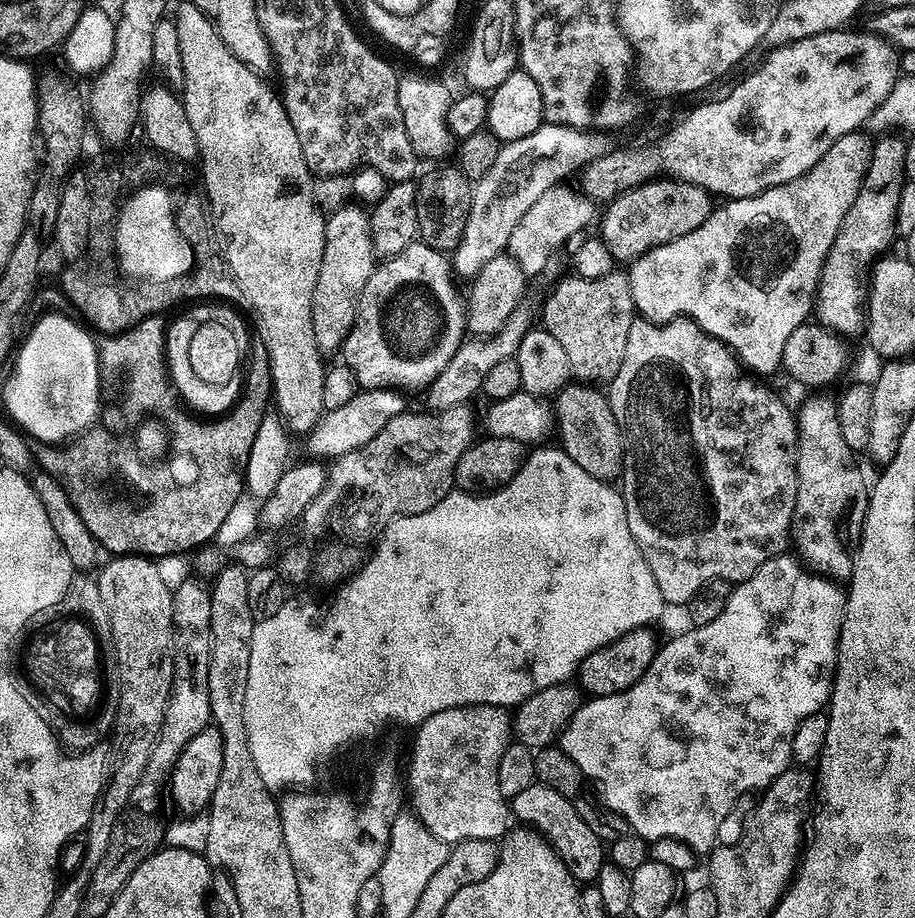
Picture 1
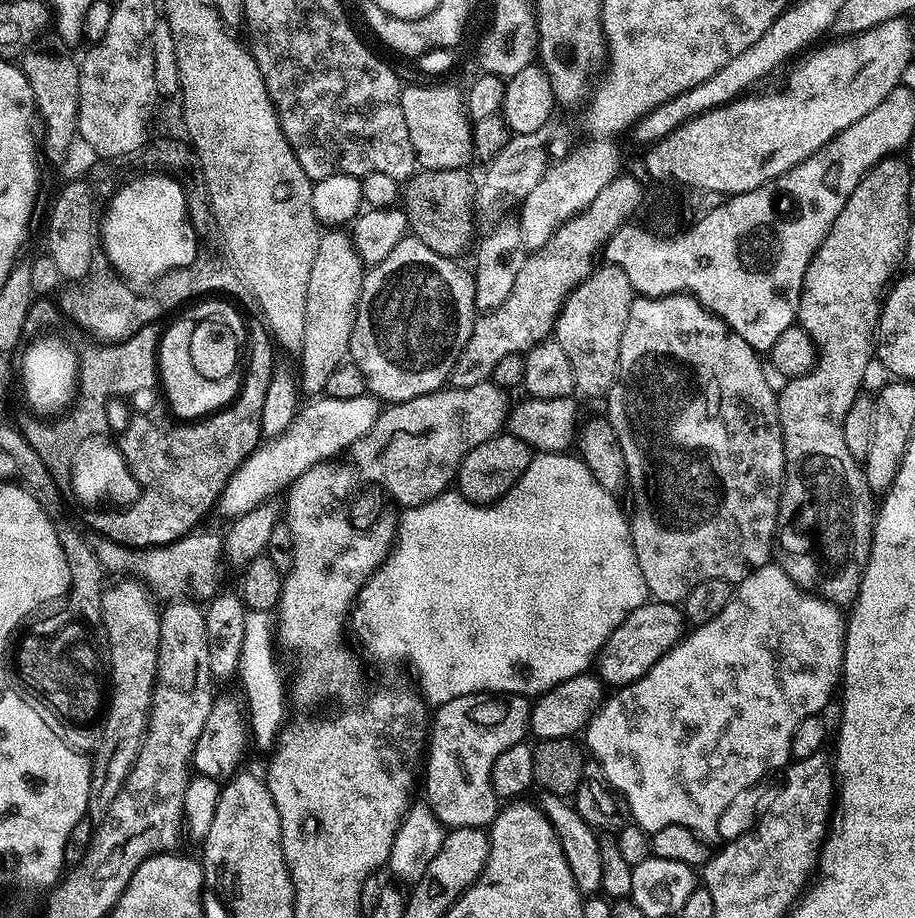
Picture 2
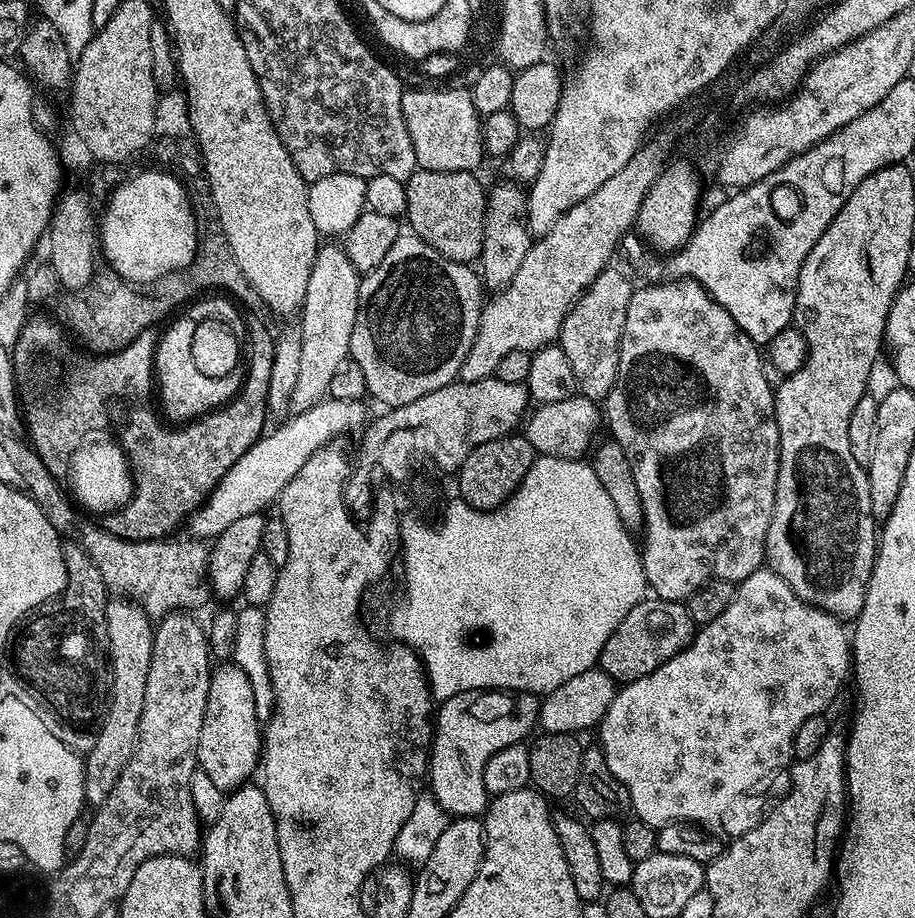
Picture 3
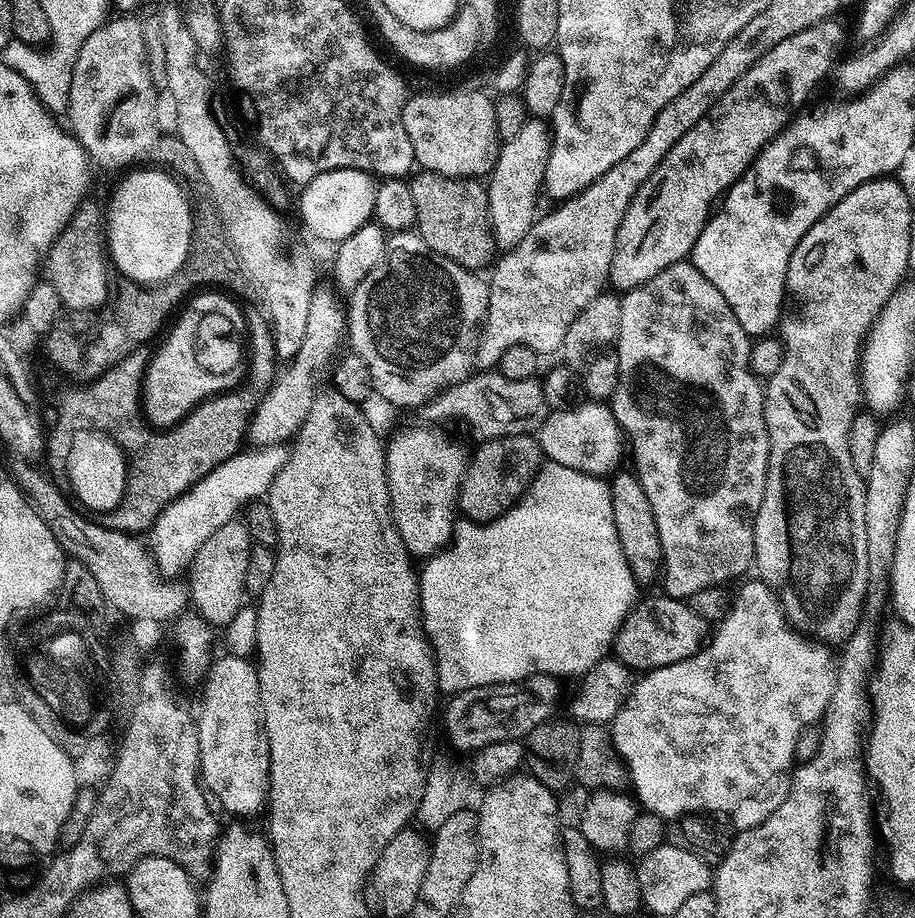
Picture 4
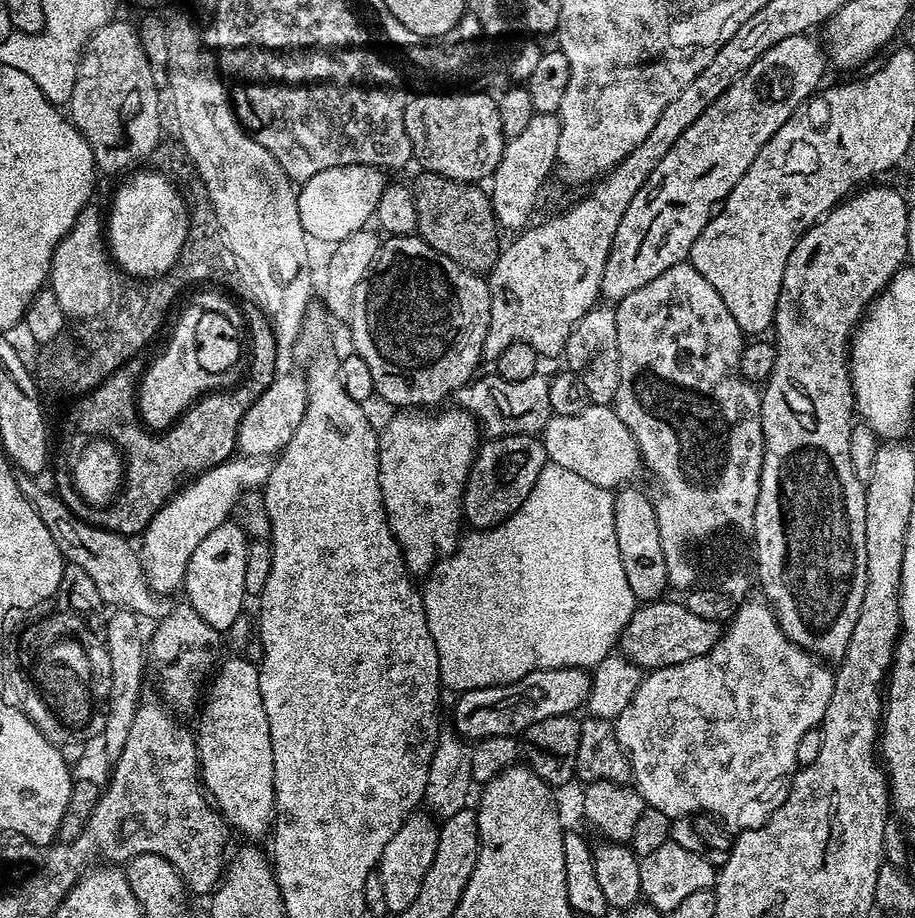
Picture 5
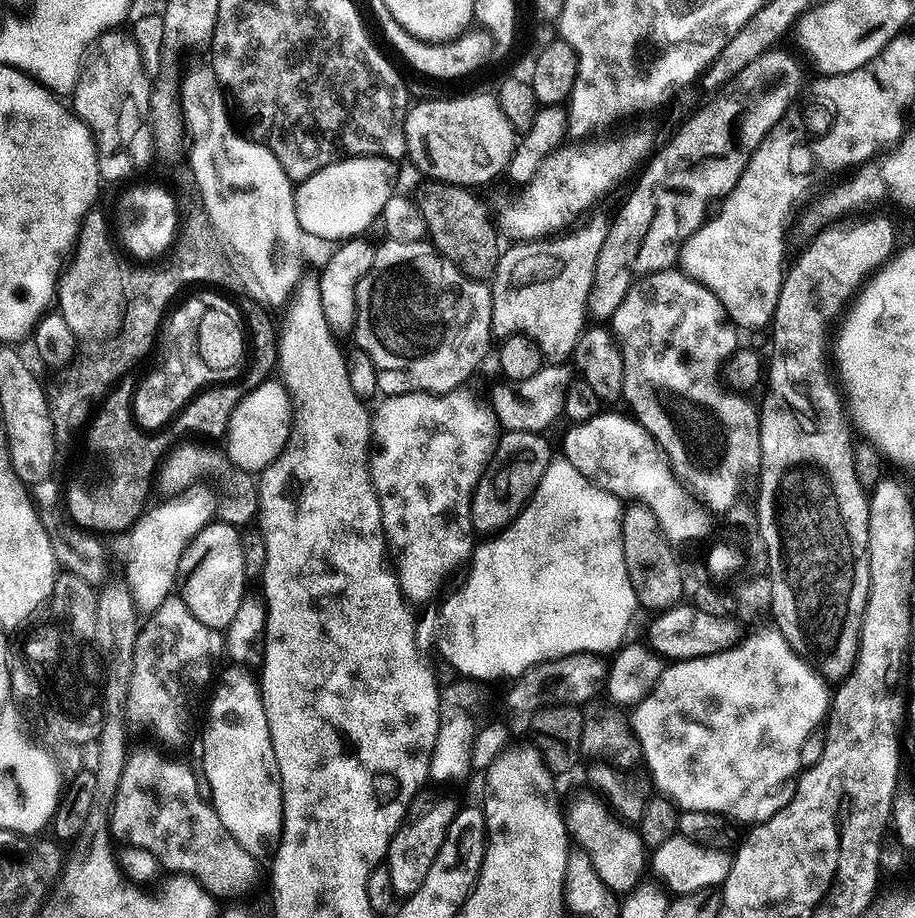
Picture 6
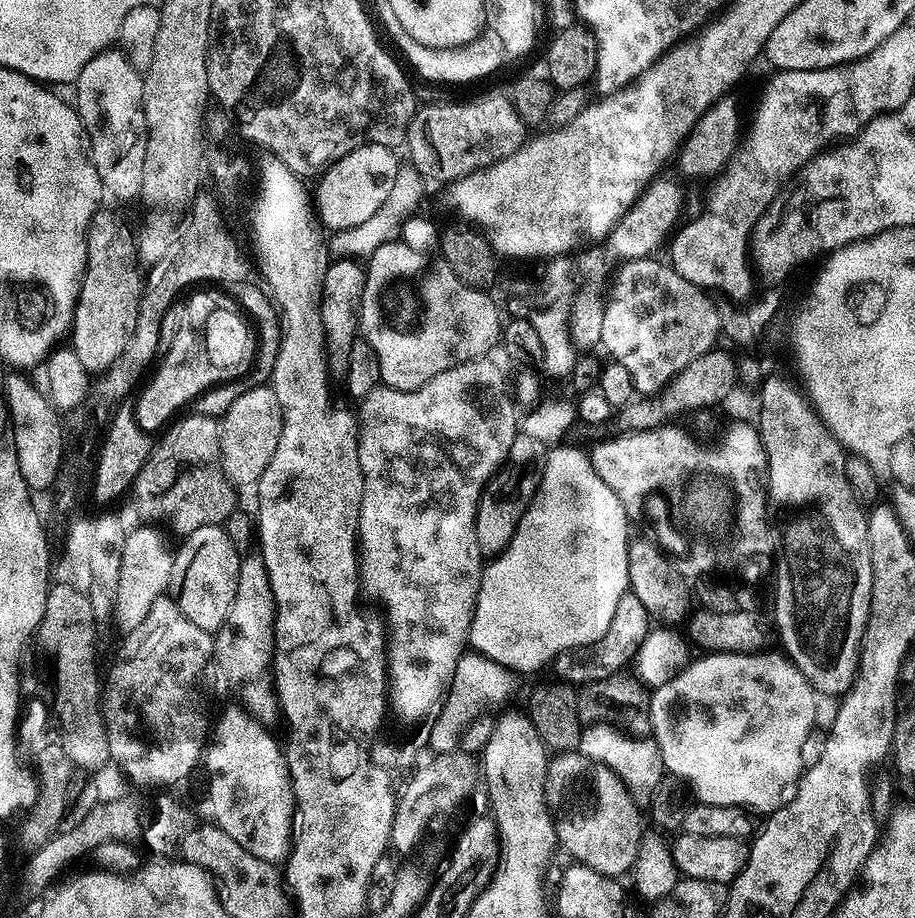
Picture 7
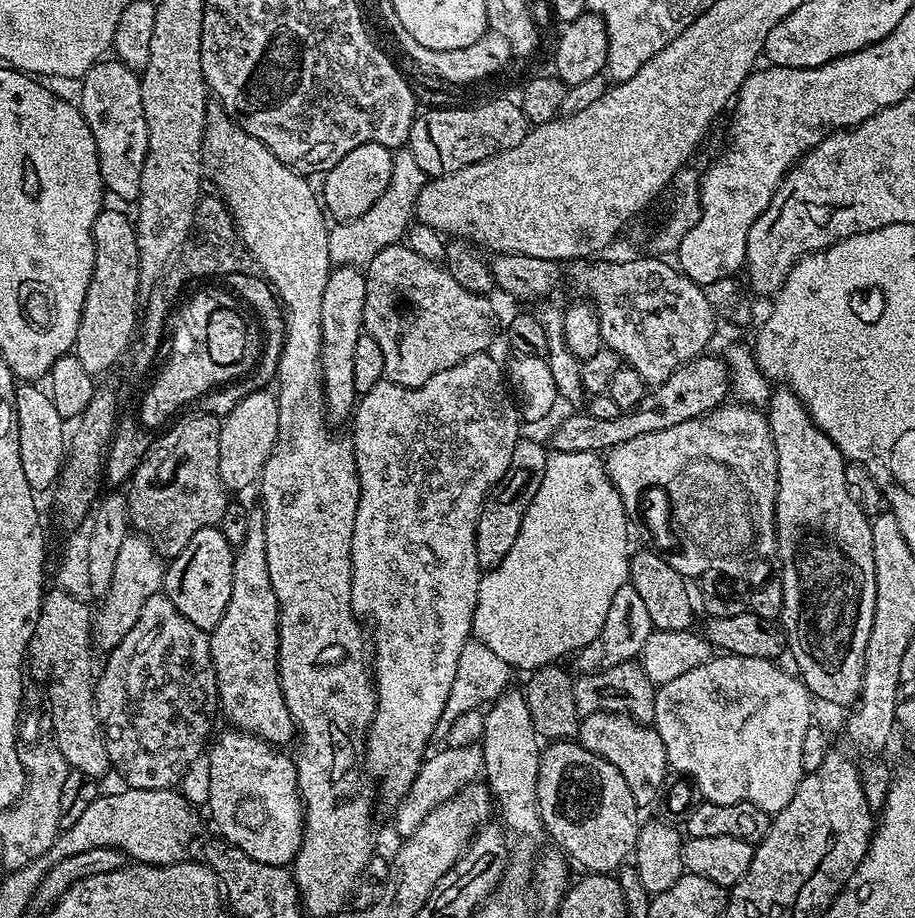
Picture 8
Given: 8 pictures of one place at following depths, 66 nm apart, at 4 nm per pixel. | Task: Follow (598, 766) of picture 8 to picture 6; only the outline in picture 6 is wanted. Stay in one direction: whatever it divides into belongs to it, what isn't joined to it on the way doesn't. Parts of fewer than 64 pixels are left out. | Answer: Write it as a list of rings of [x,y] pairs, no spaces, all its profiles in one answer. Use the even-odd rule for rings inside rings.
[[[584,792],[581,796],[576,796],[566,804],[566,823],[569,837],[578,843],[579,851],[590,854],[590,862],[610,886],[610,890],[617,894],[627,894],[641,883],[640,876],[646,872],[646,849],[639,831],[631,823],[625,822],[612,810],[611,807],[599,795],[591,796]]]

